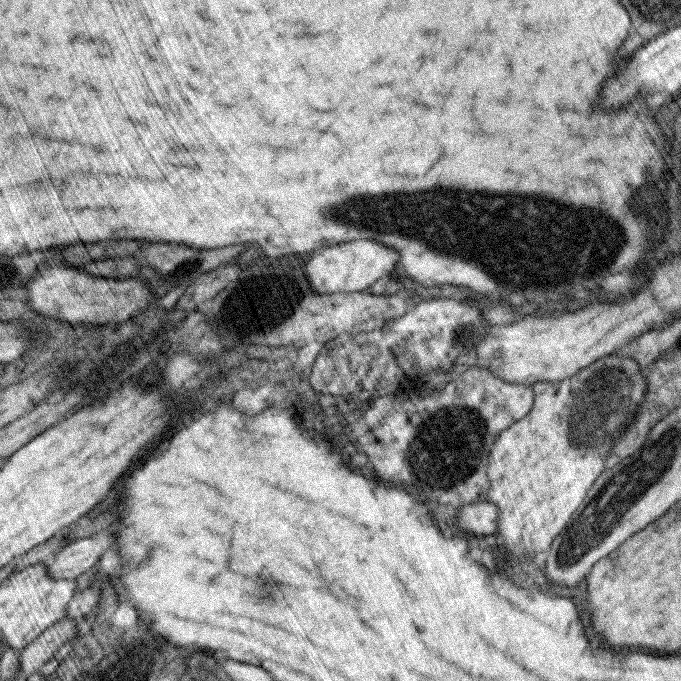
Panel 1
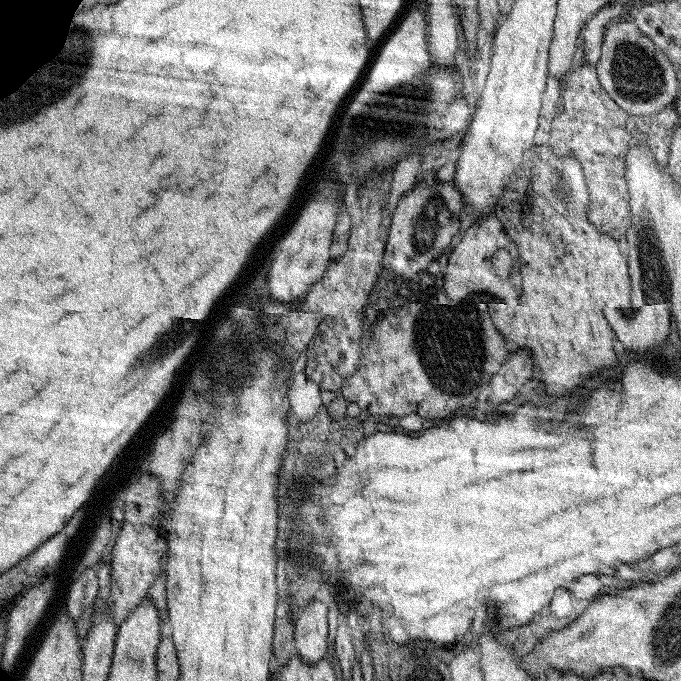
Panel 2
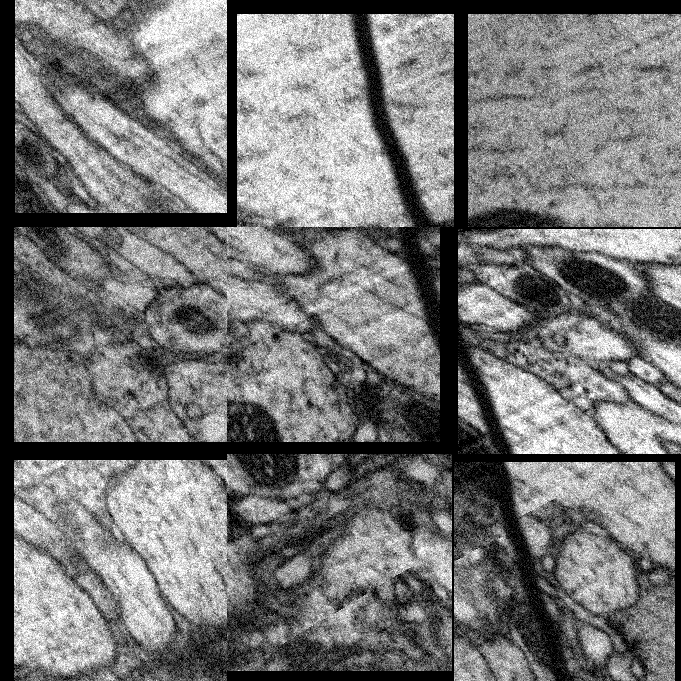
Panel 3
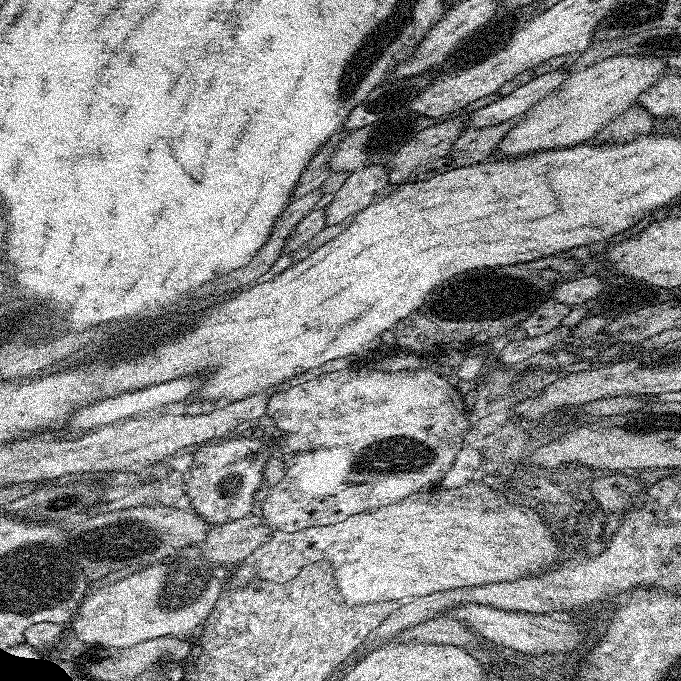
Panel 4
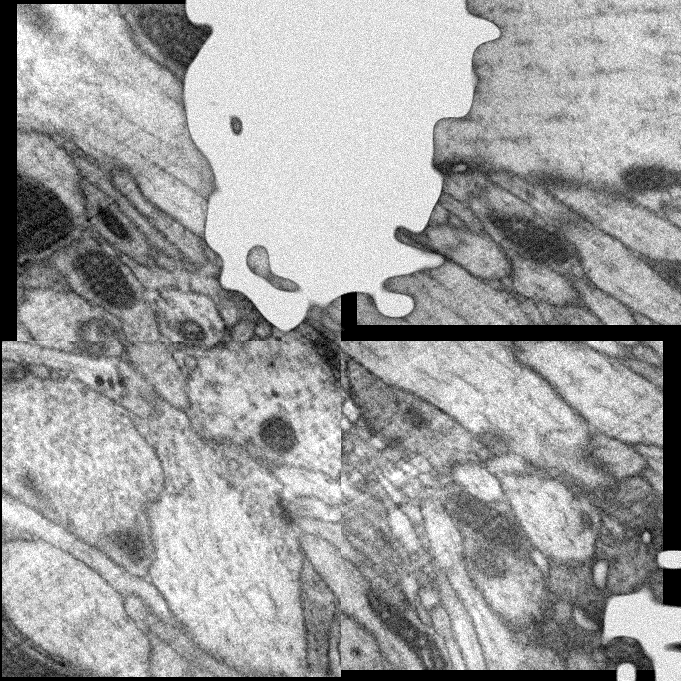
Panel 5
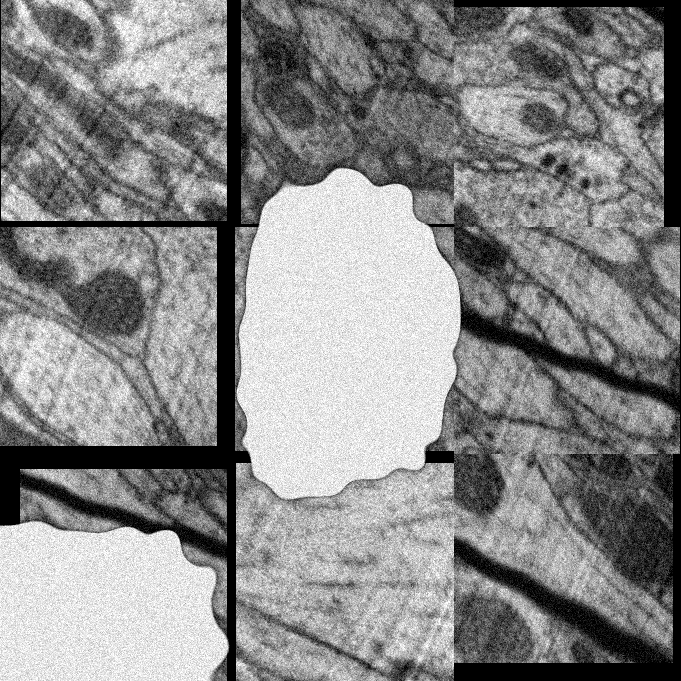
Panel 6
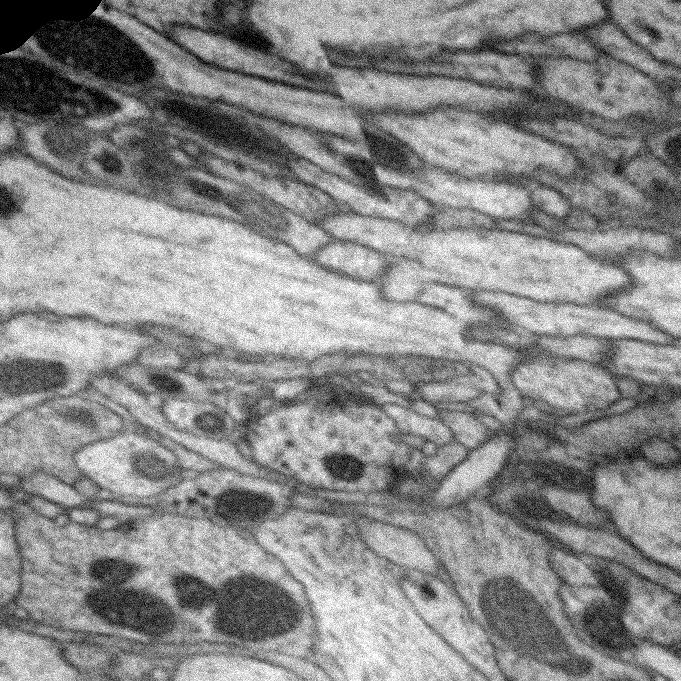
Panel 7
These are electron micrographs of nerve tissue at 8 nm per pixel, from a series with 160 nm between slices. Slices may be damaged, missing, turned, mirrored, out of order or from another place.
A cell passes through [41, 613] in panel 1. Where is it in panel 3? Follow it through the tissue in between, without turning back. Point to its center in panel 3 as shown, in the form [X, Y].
[604, 578]

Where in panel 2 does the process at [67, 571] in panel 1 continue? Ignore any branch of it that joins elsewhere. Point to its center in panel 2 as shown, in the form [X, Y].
[311, 625]

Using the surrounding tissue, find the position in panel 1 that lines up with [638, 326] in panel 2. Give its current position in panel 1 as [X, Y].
[555, 579]

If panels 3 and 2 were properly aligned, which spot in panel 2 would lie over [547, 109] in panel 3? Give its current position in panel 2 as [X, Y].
[0, 336]

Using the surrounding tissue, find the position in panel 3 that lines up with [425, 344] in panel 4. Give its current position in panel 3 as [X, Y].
[372, 406]

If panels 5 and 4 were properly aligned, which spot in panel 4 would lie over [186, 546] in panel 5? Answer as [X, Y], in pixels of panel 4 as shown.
[421, 556]

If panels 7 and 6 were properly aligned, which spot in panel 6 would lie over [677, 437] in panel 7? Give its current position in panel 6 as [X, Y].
[395, 128]

